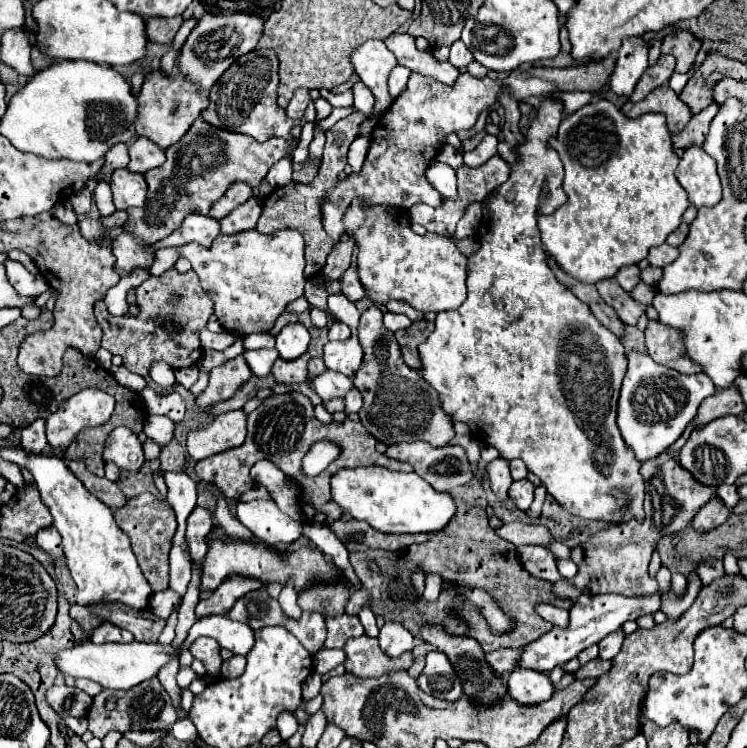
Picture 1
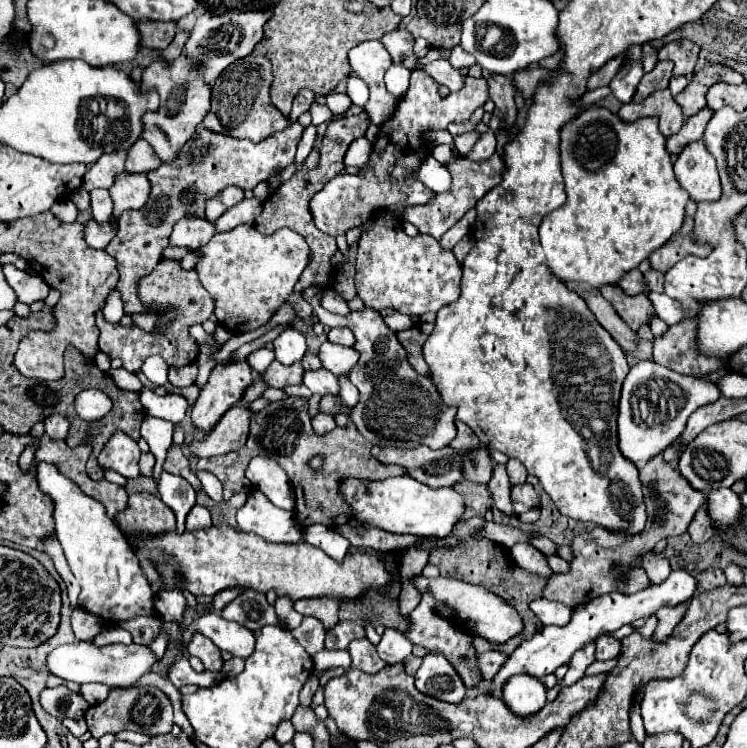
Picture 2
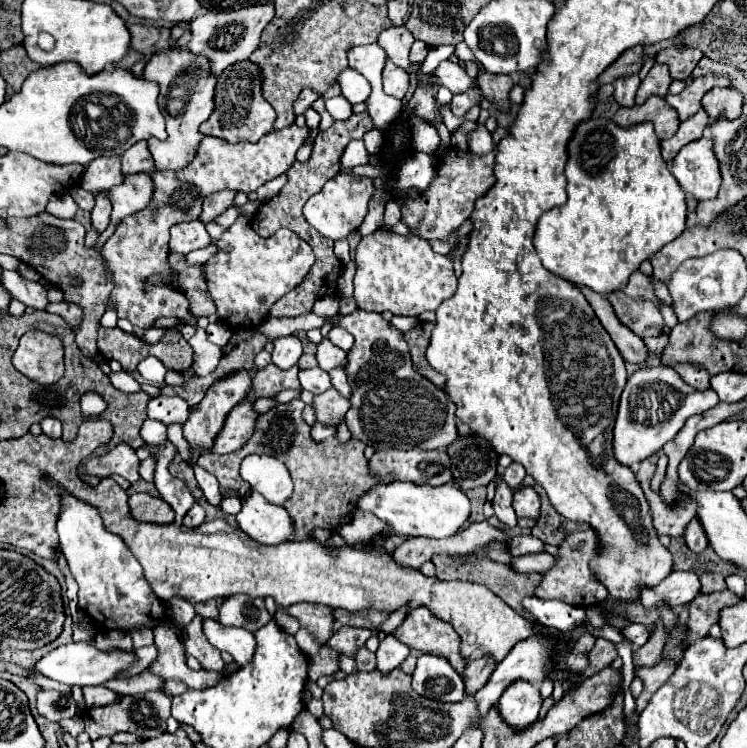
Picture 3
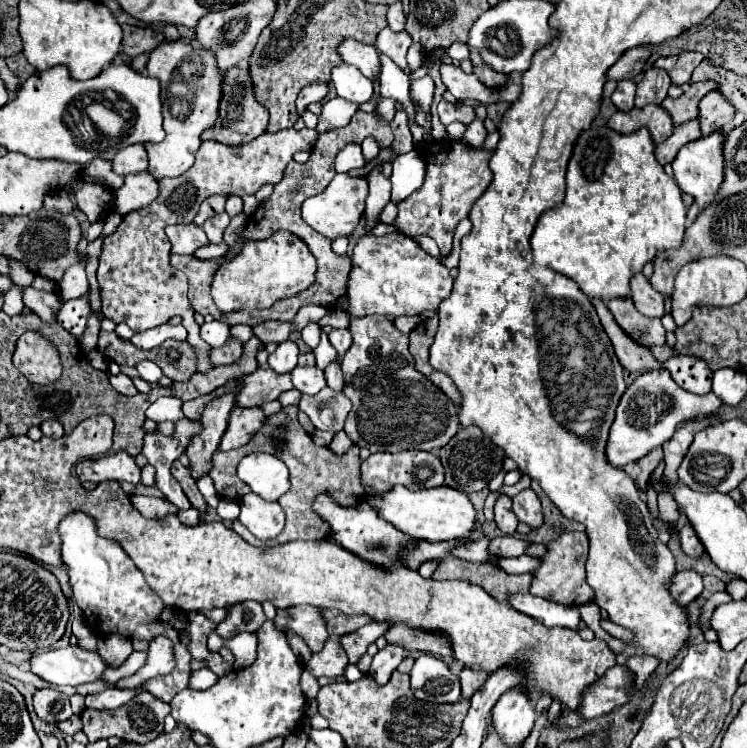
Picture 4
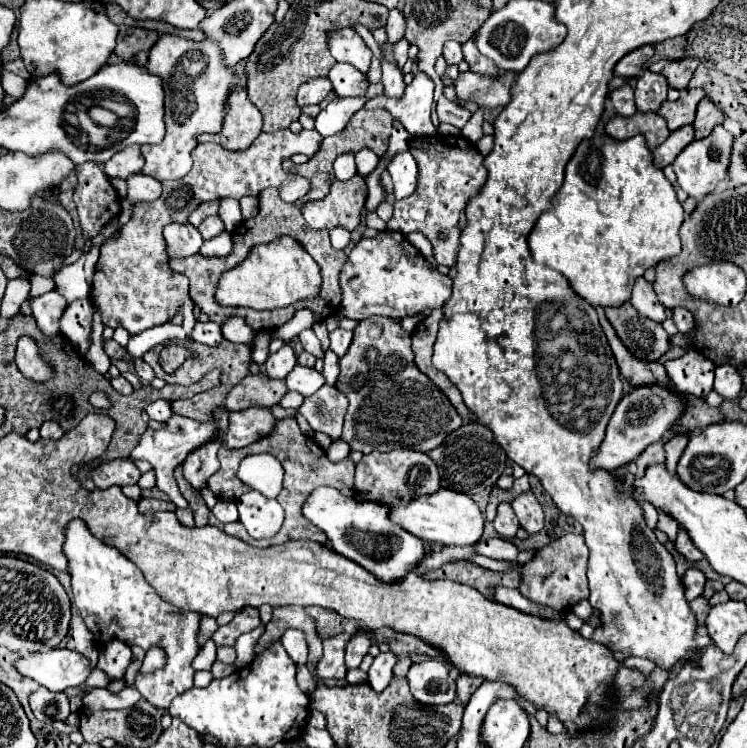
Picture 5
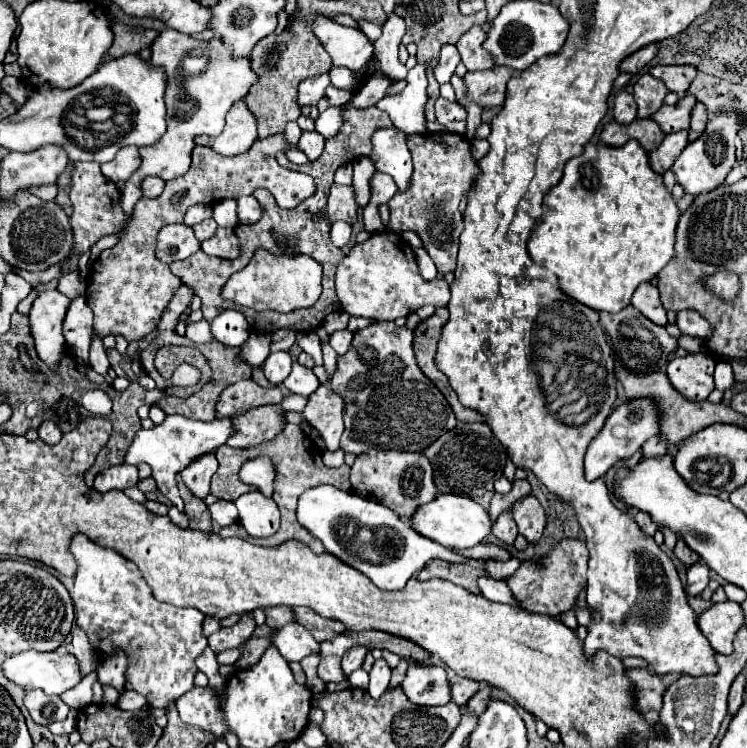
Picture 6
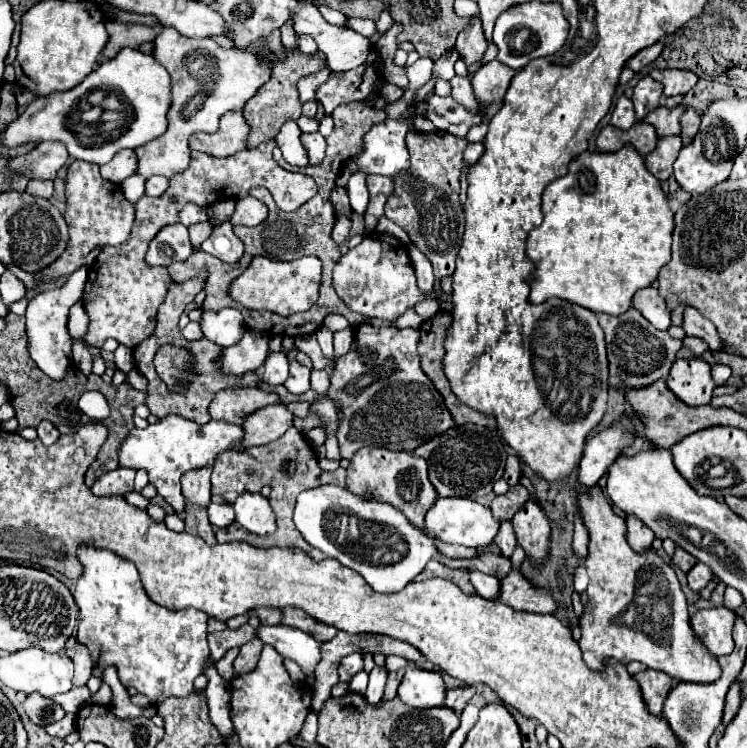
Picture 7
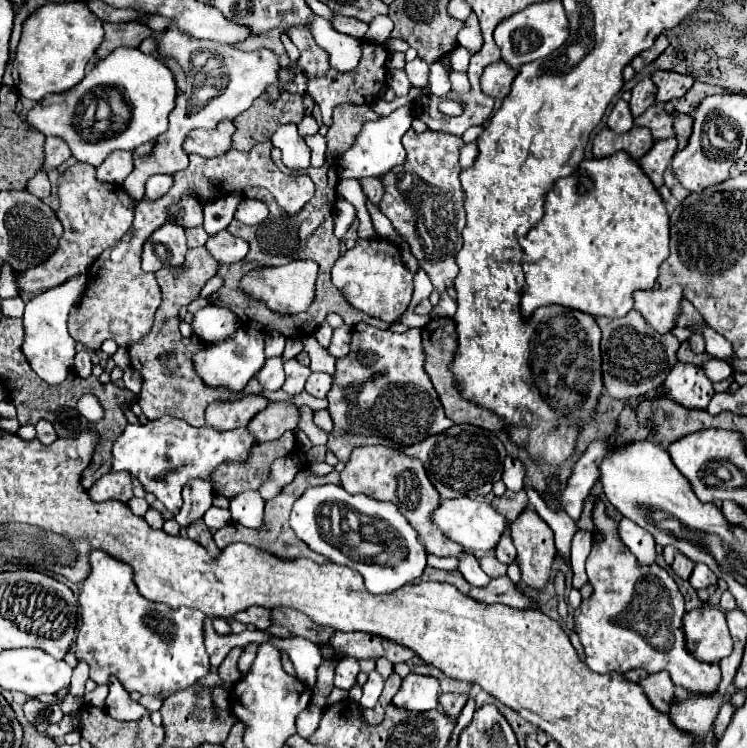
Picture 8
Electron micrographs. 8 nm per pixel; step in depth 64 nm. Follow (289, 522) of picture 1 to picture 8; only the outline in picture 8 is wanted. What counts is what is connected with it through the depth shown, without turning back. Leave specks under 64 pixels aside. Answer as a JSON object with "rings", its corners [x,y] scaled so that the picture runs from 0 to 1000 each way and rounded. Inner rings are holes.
{"rings":[[[324,658],[313,666],[308,666],[308,676],[305,676],[308,687],[311,687],[311,698],[324,701],[329,706],[348,706],[351,690],[353,690],[353,668],[348,663],[348,658]]]}

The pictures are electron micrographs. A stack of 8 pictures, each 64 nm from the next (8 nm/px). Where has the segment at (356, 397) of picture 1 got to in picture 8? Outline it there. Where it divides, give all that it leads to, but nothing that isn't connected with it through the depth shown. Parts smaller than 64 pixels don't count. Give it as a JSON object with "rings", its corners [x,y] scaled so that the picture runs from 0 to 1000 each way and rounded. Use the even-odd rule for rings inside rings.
{"rings":[[[431,430],[431,433],[423,439],[420,449],[423,449],[423,455],[426,455],[426,460],[428,460],[428,463],[439,465],[442,452],[444,452],[444,439],[442,439],[442,433],[439,433],[439,430]]]}

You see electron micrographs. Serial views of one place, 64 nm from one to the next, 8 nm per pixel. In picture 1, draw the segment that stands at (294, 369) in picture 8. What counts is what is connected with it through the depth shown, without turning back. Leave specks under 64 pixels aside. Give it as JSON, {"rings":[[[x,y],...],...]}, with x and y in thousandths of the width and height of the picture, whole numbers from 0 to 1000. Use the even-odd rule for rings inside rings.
{"rings":[[[436,495],[428,503],[415,503],[415,519],[431,535],[442,535],[450,529],[461,529],[461,524],[466,524],[466,519],[471,519],[471,508],[461,500]]]}

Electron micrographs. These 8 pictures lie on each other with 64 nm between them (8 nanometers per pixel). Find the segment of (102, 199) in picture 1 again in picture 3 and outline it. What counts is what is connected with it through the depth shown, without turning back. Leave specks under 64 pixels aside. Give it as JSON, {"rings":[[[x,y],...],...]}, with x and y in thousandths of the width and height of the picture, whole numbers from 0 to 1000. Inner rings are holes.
{"rings":[[[139,259],[129,262],[129,278],[123,281],[123,305],[129,310],[139,310],[145,305],[145,299],[147,299],[147,281],[150,281],[147,267]]]}

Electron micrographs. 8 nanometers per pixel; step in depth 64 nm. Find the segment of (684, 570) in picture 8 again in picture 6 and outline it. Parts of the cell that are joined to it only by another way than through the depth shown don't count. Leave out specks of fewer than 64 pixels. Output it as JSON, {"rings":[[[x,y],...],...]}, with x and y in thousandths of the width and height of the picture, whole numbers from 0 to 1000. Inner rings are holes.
{"rings":[[[908,722],[905,725],[905,733],[902,733],[902,743],[918,757],[918,759],[924,759],[926,754],[932,754],[932,751],[937,751],[937,746],[913,725],[913,722]]]}

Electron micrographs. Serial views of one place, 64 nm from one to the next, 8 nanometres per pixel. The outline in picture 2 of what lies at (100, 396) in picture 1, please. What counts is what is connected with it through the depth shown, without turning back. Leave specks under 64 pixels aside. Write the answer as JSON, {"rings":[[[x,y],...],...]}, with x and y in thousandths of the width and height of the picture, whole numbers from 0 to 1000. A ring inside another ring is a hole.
{"rings":[[[112,521],[112,524],[107,524],[102,529],[102,540],[99,543],[102,543],[104,556],[112,564],[126,567],[126,564],[137,561],[145,553],[145,548],[150,545],[150,537],[134,521]],[[72,553],[72,556],[64,556],[59,561],[59,575],[72,588],[86,588],[88,580],[91,580],[91,572],[94,572],[94,567],[91,567],[91,561],[86,556]]]}

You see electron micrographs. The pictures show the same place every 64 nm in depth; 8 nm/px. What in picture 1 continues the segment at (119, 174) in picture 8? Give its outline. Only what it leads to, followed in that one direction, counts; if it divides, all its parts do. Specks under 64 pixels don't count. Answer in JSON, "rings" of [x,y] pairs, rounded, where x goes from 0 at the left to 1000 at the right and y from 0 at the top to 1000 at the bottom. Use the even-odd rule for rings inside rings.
{"rings":[[[182,184],[182,190],[174,195],[171,227],[193,233],[193,230],[220,219],[220,214],[222,214],[222,209],[220,209],[220,203],[214,203],[214,198],[209,198],[209,193],[201,193],[198,184]]]}

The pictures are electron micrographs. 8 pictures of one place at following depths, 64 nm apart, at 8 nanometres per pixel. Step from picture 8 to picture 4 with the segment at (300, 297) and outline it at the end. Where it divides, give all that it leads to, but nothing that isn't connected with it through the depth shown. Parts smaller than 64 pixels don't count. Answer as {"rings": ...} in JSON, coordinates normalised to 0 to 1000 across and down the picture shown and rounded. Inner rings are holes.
{"rings":[[[388,310],[348,324],[329,324],[324,337],[295,356],[284,377],[284,398],[295,417],[316,417],[321,412],[361,412],[367,404],[391,398],[412,388],[423,377],[423,348],[412,329]]]}

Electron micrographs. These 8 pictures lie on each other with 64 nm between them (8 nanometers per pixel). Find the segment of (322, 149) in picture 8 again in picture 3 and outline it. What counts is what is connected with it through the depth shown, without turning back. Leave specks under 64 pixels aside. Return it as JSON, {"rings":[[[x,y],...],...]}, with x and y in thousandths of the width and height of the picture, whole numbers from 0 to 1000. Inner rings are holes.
{"rings":[[[396,166],[378,171],[372,176],[361,176],[351,182],[345,190],[319,190],[305,193],[303,187],[289,187],[284,182],[273,182],[268,190],[268,201],[262,203],[262,211],[252,225],[241,230],[203,230],[206,241],[206,265],[201,273],[182,283],[169,289],[155,310],[145,318],[145,324],[137,329],[137,345],[139,356],[153,377],[153,388],[145,398],[142,412],[153,412],[158,417],[158,425],[174,428],[182,439],[203,439],[206,430],[217,422],[236,422],[246,433],[254,433],[262,439],[262,447],[254,452],[254,463],[260,468],[260,487],[257,495],[268,503],[278,503],[292,489],[297,473],[295,463],[278,457],[276,444],[262,436],[262,425],[254,420],[252,398],[241,385],[236,385],[228,374],[228,353],[225,353],[225,307],[228,302],[238,297],[254,297],[268,289],[270,267],[278,259],[295,257],[295,254],[313,254],[313,257],[343,257],[353,243],[380,233],[388,219],[396,214],[399,198],[412,187],[415,174],[399,171]],[[214,366],[217,377],[206,382],[203,388],[193,385],[193,377],[203,369]]]}

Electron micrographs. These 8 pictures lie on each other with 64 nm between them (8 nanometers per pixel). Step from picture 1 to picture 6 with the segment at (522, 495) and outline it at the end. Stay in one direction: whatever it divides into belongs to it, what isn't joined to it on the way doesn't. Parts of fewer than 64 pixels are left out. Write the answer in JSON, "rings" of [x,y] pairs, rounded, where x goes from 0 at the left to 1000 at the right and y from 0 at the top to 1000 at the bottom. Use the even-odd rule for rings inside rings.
{"rings":[[[704,663],[696,674],[691,674],[691,679],[685,679],[685,690],[693,711],[707,722],[707,727],[720,727],[731,706],[731,690],[723,671],[715,663]]]}

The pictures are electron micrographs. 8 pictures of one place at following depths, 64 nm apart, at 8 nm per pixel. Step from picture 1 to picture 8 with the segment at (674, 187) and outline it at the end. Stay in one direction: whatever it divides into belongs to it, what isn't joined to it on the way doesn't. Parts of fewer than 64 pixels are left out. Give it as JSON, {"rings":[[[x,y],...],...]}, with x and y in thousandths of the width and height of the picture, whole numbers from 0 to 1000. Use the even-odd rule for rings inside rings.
{"rings":[[[835,203],[819,206],[814,211],[790,211],[790,214],[779,214],[776,222],[771,225],[771,230],[760,238],[752,238],[742,246],[739,257],[734,257],[731,262],[731,273],[728,273],[728,289],[726,294],[701,316],[693,321],[701,337],[701,348],[699,348],[699,361],[701,361],[701,372],[704,372],[704,393],[699,393],[696,398],[696,420],[699,428],[710,428],[712,417],[723,409],[734,409],[734,406],[747,406],[747,409],[758,409],[758,412],[768,412],[776,414],[782,420],[790,422],[811,422],[811,425],[830,425],[835,420],[841,420],[849,409],[846,393],[851,388],[873,388],[881,372],[881,358],[884,353],[894,345],[894,324],[897,324],[897,307],[894,307],[894,283],[892,275],[881,259],[881,254],[873,249],[873,243],[867,241],[867,235],[862,235],[859,225],[854,222],[854,217],[841,214],[841,209],[835,209]]]}

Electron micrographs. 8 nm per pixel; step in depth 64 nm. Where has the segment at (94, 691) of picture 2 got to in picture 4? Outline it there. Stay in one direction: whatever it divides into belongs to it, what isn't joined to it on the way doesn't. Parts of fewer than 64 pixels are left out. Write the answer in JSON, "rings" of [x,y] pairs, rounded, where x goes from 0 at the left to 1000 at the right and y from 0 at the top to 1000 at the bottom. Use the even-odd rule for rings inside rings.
{"rings":[[[142,920],[131,928],[120,928],[115,930],[115,947],[126,947],[126,949],[147,949],[147,947],[158,947],[169,939],[177,936],[177,930],[182,933],[182,922],[158,922],[158,920]]]}

